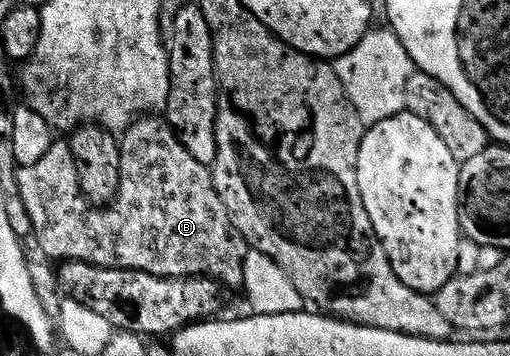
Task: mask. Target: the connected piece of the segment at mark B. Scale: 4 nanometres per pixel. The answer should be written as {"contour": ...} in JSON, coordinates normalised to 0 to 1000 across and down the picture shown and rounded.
{"contour":[[[308,323],[271,326],[269,337],[251,362],[243,365],[233,399],[237,410],[237,520],[231,525],[229,553],[224,556],[220,573],[212,581],[171,581],[169,562],[159,548],[147,548],[153,539],[153,522],[145,500],[143,447],[135,421],[133,393],[106,393],[102,413],[92,424],[92,435],[84,435],[84,447],[76,447],[76,458],[45,463],[35,472],[37,539],[45,559],[45,579],[51,581],[53,604],[59,610],[55,640],[69,671],[76,677],[92,719],[112,739],[124,733],[169,733],[194,750],[263,756],[265,761],[294,767],[306,778],[343,781],[422,772],[424,787],[439,795],[443,803],[463,801],[463,806],[473,806],[478,795],[478,730],[484,728],[492,691],[475,666],[471,649],[457,635],[457,624],[451,621],[445,581],[437,581],[437,559],[429,559],[429,548],[422,537],[422,514],[418,511],[412,466],[390,458],[390,447],[378,444],[375,424],[367,424],[367,413],[359,413],[359,402],[349,390],[343,365],[333,357],[329,337],[316,331],[314,340]]]}

